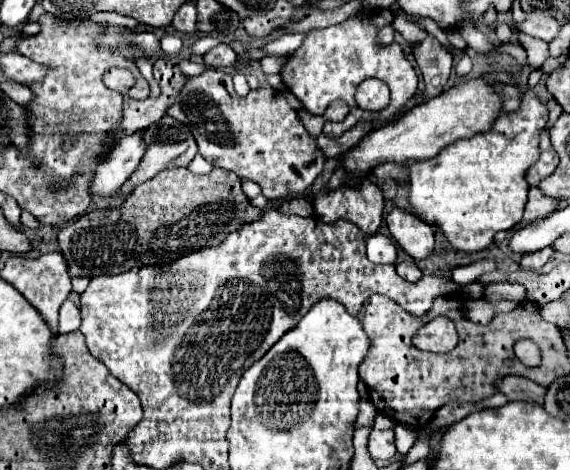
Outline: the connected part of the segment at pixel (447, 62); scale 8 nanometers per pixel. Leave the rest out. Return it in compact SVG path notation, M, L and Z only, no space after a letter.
M427 36L413 54L423 74L423 82L425 82L423 102L427 102L431 96L435 98L439 92L443 92L447 78L451 74L453 58L433 36Z

